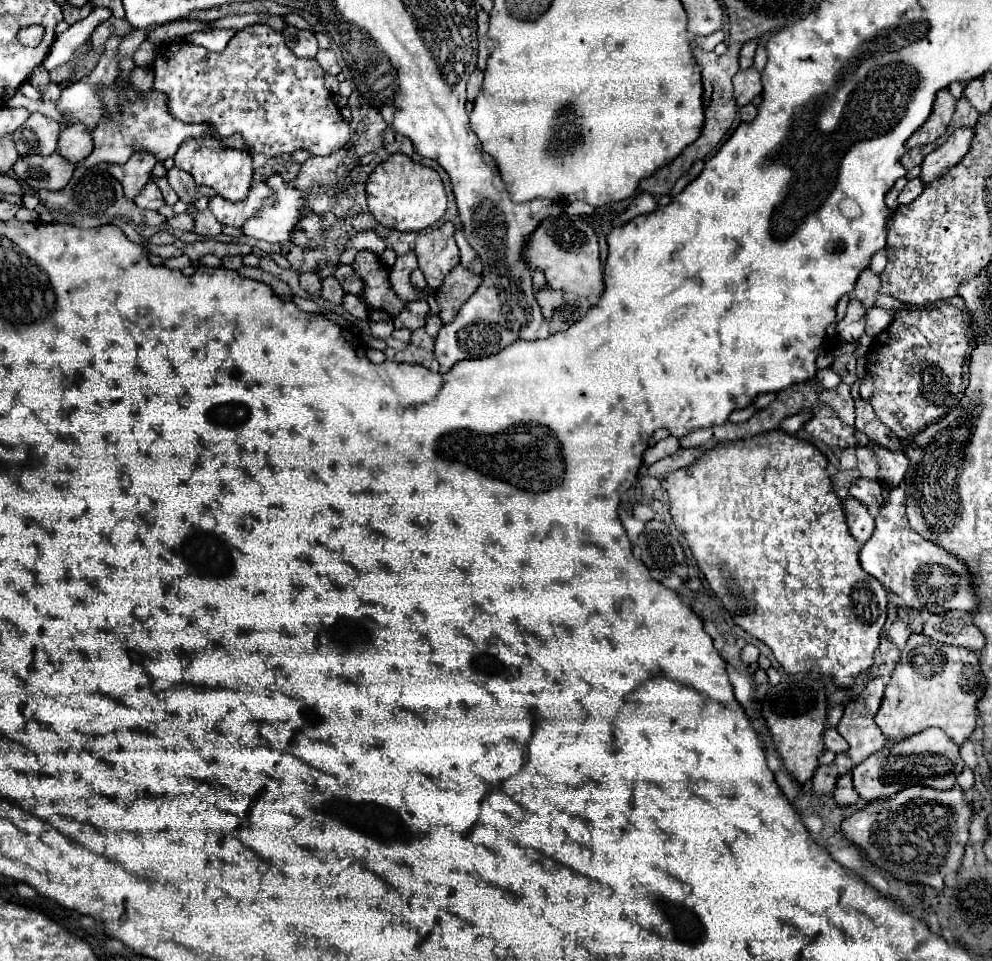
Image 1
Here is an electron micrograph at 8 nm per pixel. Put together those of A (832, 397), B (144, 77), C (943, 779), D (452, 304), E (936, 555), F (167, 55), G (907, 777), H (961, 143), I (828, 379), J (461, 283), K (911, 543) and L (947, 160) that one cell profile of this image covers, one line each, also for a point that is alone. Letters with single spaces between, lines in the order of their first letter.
A
B
C G
D J
E K
F
H L
I

